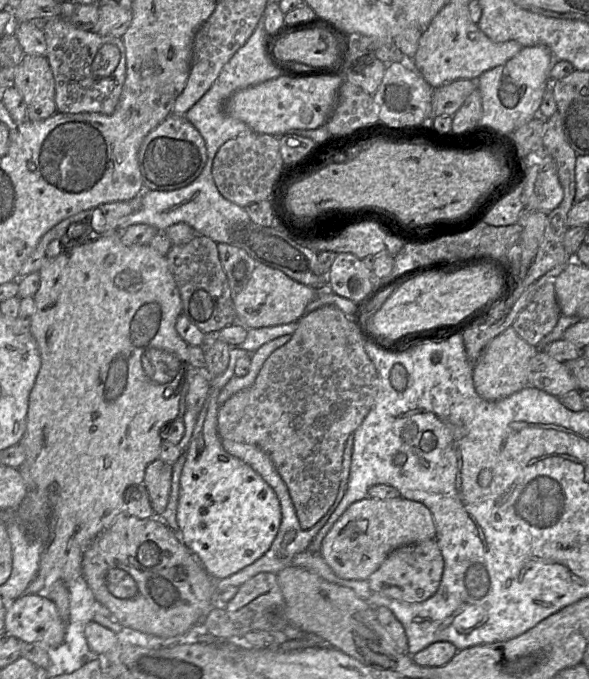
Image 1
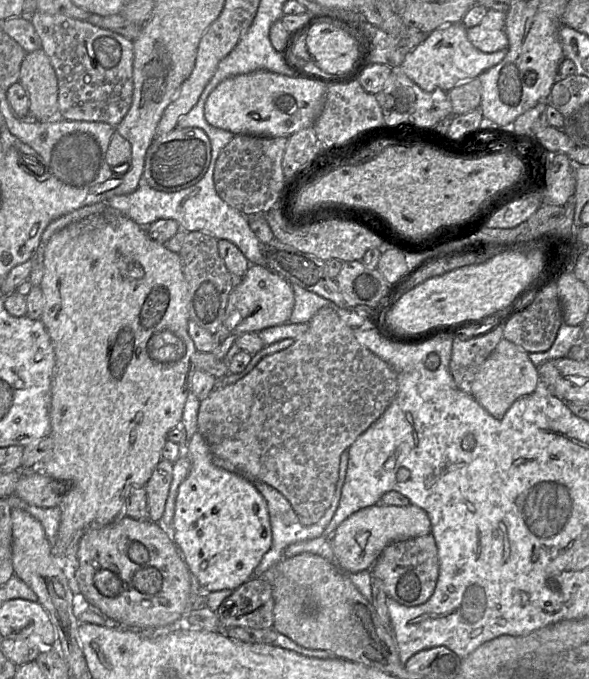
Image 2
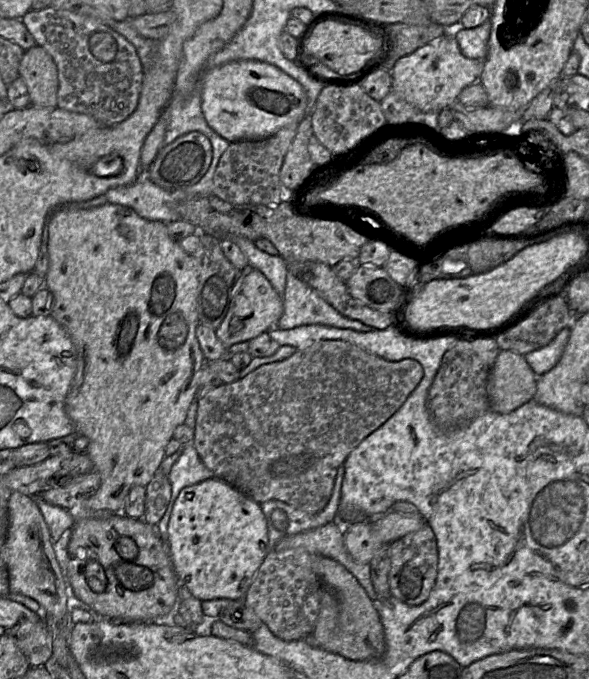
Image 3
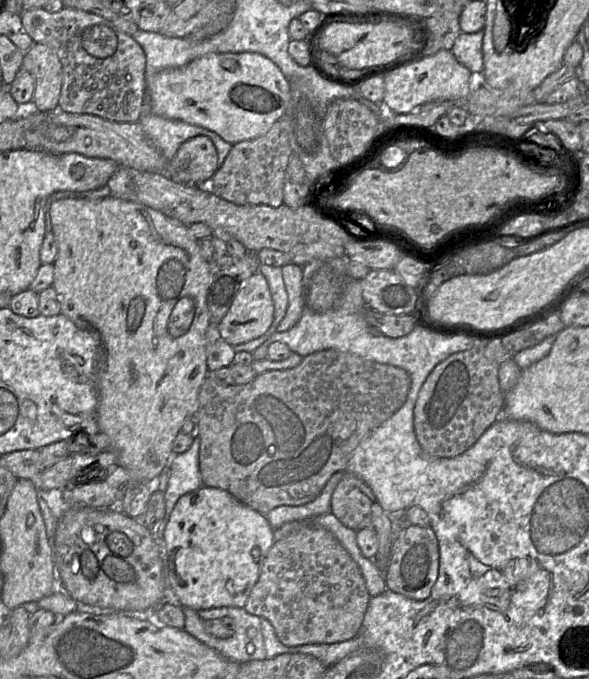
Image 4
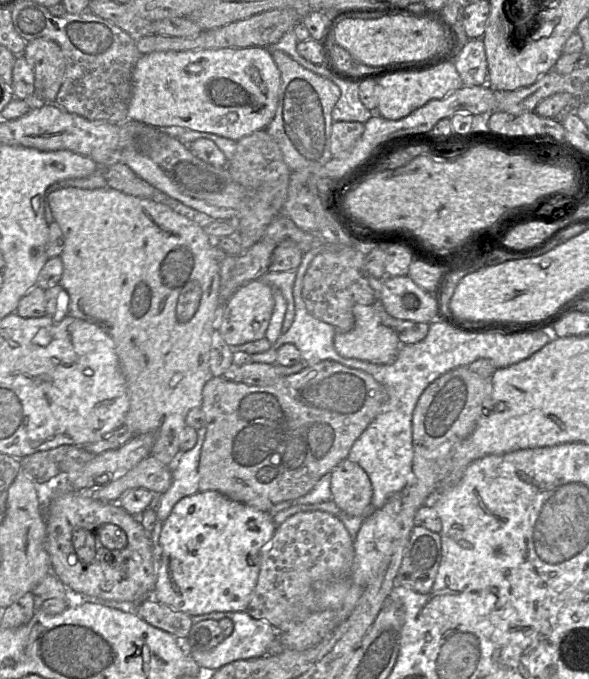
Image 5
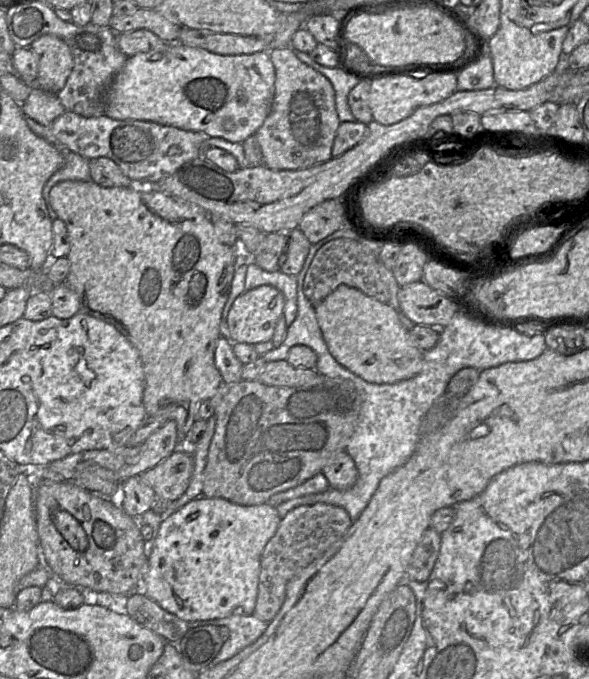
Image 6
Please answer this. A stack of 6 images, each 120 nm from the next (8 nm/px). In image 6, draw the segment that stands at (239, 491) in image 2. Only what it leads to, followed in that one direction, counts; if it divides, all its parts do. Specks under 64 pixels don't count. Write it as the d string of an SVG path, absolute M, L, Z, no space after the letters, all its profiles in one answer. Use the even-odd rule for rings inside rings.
M195 498L163 517L158 533L148 543L147 572L137 592L143 592L161 608L186 622L253 615L259 589L261 556L280 522L278 511L268 504L243 506L223 498Z

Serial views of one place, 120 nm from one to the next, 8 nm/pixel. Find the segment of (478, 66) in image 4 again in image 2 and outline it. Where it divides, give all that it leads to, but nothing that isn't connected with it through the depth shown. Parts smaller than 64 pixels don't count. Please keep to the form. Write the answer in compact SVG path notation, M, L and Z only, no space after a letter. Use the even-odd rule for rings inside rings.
M489 9L478 25L467 29L469 41L484 53L493 53L508 48L505 20L506 12Z

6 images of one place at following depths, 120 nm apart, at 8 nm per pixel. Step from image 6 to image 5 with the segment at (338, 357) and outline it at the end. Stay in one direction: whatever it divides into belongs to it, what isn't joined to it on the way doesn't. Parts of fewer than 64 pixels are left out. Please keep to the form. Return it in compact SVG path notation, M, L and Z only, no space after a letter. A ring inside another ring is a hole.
M372 305L353 307L354 327L346 333L336 333L334 348L346 358L375 364L393 363L402 345L397 333L382 324Z

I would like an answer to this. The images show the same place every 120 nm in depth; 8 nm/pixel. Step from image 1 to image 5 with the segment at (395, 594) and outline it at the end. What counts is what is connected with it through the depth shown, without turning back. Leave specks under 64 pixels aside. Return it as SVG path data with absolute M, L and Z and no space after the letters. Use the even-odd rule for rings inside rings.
M414 526L394 578L394 586L408 588L421 594L428 593L435 581L440 561L440 534L421 526Z

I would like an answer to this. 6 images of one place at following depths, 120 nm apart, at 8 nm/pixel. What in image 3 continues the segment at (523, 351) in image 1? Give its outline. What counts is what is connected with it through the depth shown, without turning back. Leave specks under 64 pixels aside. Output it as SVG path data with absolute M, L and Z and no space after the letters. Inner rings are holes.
M500 350L488 379L490 409L498 413L516 410L534 398L537 380L524 355Z

